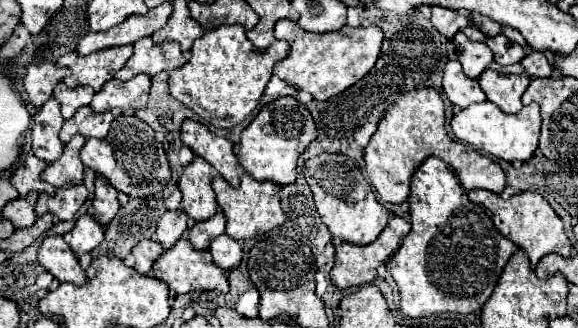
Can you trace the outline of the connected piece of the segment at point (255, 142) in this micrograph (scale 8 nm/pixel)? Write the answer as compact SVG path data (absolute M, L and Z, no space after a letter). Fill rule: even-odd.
M280 97L264 105L252 123L242 131L238 161L254 179L274 181L278 185L292 183L296 179L296 161L314 139L316 125L306 105L302 105L296 97Z

